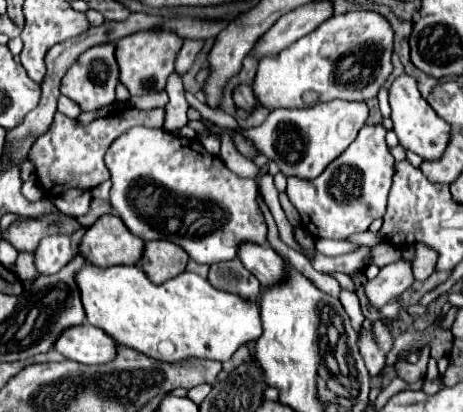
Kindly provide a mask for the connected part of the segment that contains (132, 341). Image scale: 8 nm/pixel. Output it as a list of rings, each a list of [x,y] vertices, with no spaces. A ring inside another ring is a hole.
[[[85,264],[77,274],[75,280],[79,284],[81,302],[87,314],[87,322],[105,330],[117,344],[135,348],[149,358],[161,362],[179,362],[185,358],[209,358],[225,362],[233,356],[233,352],[261,336],[261,322],[259,322],[259,306],[257,302],[247,302],[233,294],[221,292],[213,288],[205,278],[183,272],[163,284],[153,284],[143,268],[137,264],[131,266],[109,266],[101,268],[95,264]]]

